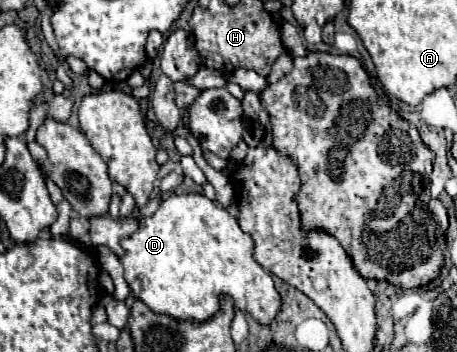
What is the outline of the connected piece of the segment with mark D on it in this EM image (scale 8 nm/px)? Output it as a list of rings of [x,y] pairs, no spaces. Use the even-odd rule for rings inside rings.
[[[200,193],[166,197],[154,215],[140,221],[140,227],[132,237],[122,239],[122,247],[126,253],[120,261],[124,265],[124,279],[128,281],[132,295],[142,299],[156,313],[166,313],[176,319],[206,321],[218,311],[220,295],[234,297],[234,309],[250,313],[260,325],[270,325],[280,311],[282,297],[274,287],[272,275],[264,271],[252,257],[252,237],[240,229],[238,221],[226,209],[218,207]]]

